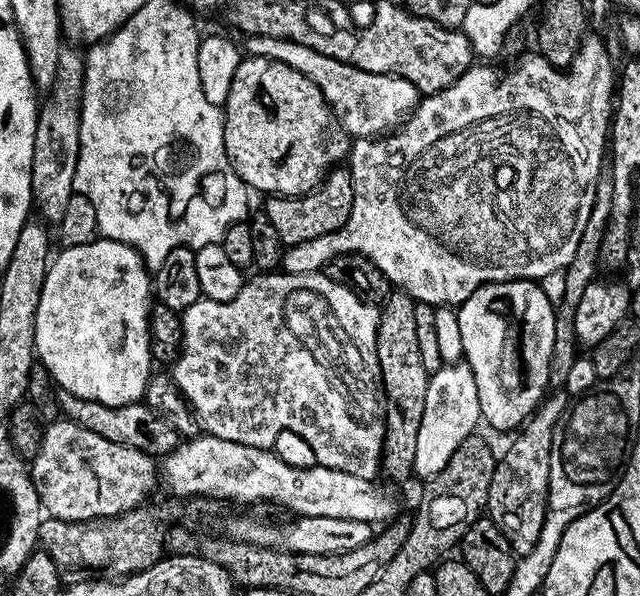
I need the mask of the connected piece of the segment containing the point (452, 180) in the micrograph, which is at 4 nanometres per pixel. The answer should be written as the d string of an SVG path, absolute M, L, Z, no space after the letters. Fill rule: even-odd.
M592 33L585 35L580 42L580 50L565 70L551 66L539 52L531 52L496 86L494 67L473 64L445 90L421 97L415 109L403 119L402 125L395 132L372 139L355 139L346 159L354 184L354 208L350 212L350 220L346 220L338 232L318 236L318 240L306 240L306 244L287 247L282 259L283 273L314 274L323 271L337 254L363 254L388 277L395 289L403 290L416 302L425 302L437 308L456 308L478 287L487 286L489 282L507 282L514 278L541 280L550 272L565 269L574 259L578 242L590 219L591 209L594 208L596 182L606 166L606 147L610 142L610 123L614 113L614 60L607 54L603 37ZM388 190L396 194L404 193L404 203L394 203L392 214L388 211Z

